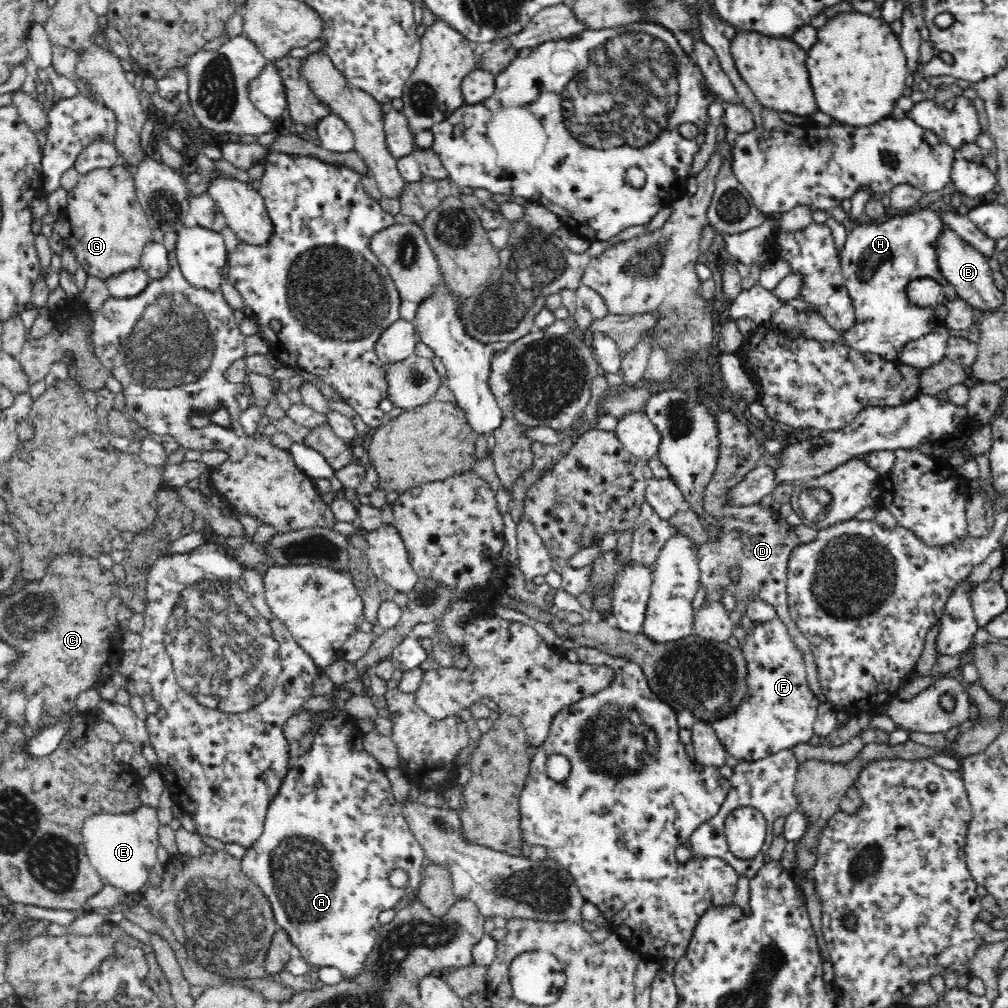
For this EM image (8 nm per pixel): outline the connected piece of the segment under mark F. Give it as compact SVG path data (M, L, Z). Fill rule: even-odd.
M775 617L774 619L766 622L758 622L752 620L752 623L753 627L746 627L743 634L741 636L738 635L738 646L736 646L738 647L738 649L740 649L740 651L742 651L744 659L746 659L746 671L748 671L748 674L744 676L744 679L746 679L746 691L748 691L748 694L746 694L746 696L742 696L740 704L738 704L738 706L734 706L734 708L730 710L730 714L728 714L728 716L724 716L724 718L720 718L720 720L716 719L715 722L712 724L715 728L718 739L721 741L721 744L726 750L727 755L730 757L734 757L735 759L744 759L747 761L764 759L768 756L777 754L778 752L787 749L792 749L794 746L800 744L800 742L807 743L814 735L814 720L816 720L817 708L820 703L820 700L814 694L814 691L810 688L807 679L807 672L805 669L805 660L802 656L802 651L798 649L796 643L794 643L792 637L790 637L786 625L778 617Z

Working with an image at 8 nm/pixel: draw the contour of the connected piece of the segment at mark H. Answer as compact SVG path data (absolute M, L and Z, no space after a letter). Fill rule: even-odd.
M921 208L904 215L887 215L883 220L850 223L846 239L840 250L840 266L849 298L853 301L855 322L849 330L840 331L839 344L852 348L858 353L876 353L888 362L898 362L904 345L924 338L926 334L945 327L948 307L958 297L956 290L941 276L934 242L942 230L941 215L936 208ZM920 278L939 281L947 303L934 307L920 307L908 299L908 284Z

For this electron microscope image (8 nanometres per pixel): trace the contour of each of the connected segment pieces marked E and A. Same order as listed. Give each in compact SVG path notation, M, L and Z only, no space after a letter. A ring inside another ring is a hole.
M144 804L130 813L101 813L85 821L81 830L85 851L104 885L122 890L125 896L148 886L150 870L158 862L156 850L161 845L158 841L159 826L157 810Z
M347 683L334 684L331 693L324 696L324 700L326 702L330 701L330 705L325 710L310 711L310 721L312 721L312 724L308 726L308 731L310 730L314 734L312 747L303 756L298 756L298 758L290 762L292 768L290 768L286 777L284 777L285 780L282 782L282 787L276 793L274 800L272 800L270 807L267 809L264 830L260 834L260 838L250 848L244 849L244 856L240 859L241 870L266 895L272 907L276 923L288 935L288 939L293 944L295 952L301 954L309 965L319 967L334 966L334 968L338 968L338 970L342 971L343 978L352 978L352 976L356 976L364 968L364 960L372 952L380 930L381 925L378 923L378 914L384 912L384 910L393 909L396 904L414 895L424 878L424 865L427 863L425 852L404 819L403 807L396 803L395 796L392 795L390 782L385 774L386 768L381 767L377 760L364 749L365 732L357 725L357 719L345 711L344 705L354 695L356 694L353 694L347 688ZM394 870L404 870L406 872L409 881L407 888L397 888L390 884L390 874Z

